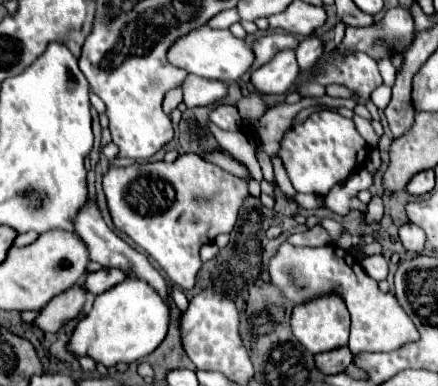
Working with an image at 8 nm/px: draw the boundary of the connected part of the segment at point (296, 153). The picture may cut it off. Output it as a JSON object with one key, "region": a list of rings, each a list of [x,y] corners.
{"region":[[[320,110],[310,114],[304,124],[292,126],[284,134],[278,156],[282,158],[296,192],[326,196],[336,184],[344,182],[352,170],[364,164],[368,152],[370,148],[366,140],[358,134],[350,118],[330,110]]]}

